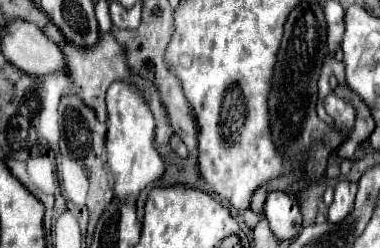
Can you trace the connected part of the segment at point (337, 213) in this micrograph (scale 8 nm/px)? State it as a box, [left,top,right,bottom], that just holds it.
[328,182,358,222]

